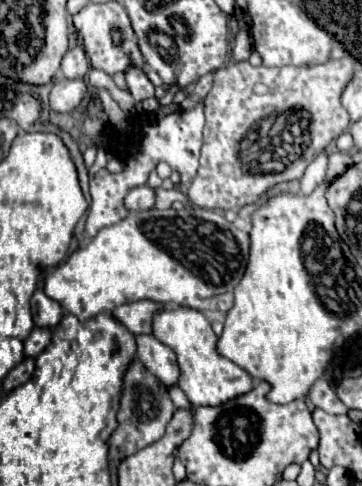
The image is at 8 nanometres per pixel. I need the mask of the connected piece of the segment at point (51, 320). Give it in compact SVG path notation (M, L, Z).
M36 290L30 304L32 304L32 316L34 316L36 326L54 328L56 324L60 324L62 316L64 316L62 306L56 304L56 300L44 296L44 290Z

